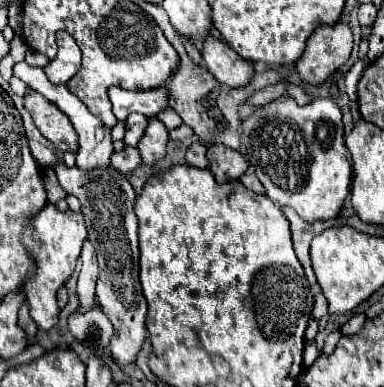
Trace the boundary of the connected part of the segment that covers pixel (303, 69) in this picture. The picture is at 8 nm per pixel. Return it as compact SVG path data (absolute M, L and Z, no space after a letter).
M347 24L319 26L307 40L307 48L295 64L297 74L307 84L325 82L339 66L343 66L353 48L353 34Z

